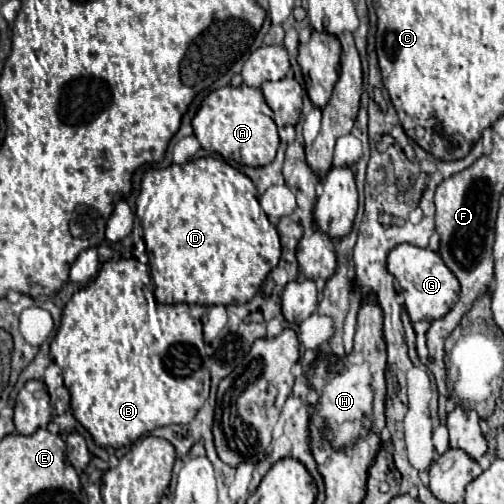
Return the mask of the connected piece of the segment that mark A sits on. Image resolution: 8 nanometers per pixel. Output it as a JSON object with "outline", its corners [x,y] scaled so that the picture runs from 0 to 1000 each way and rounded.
{"outline":[[[438,173],[423,181],[383,236],[387,272],[411,300],[435,304],[446,319],[490,331],[526,331],[546,315],[554,292],[550,248],[522,224],[522,185],[502,173]]]}

